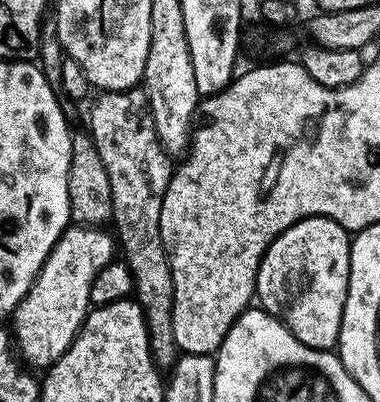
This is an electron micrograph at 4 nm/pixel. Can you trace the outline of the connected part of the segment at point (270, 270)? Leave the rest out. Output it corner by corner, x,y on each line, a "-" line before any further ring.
307,217
294,223
273,239
260,261
254,294
259,308
278,318
297,339
306,343
306,347
335,350
340,340
342,311
346,307
351,250
349,230
342,228
334,219

